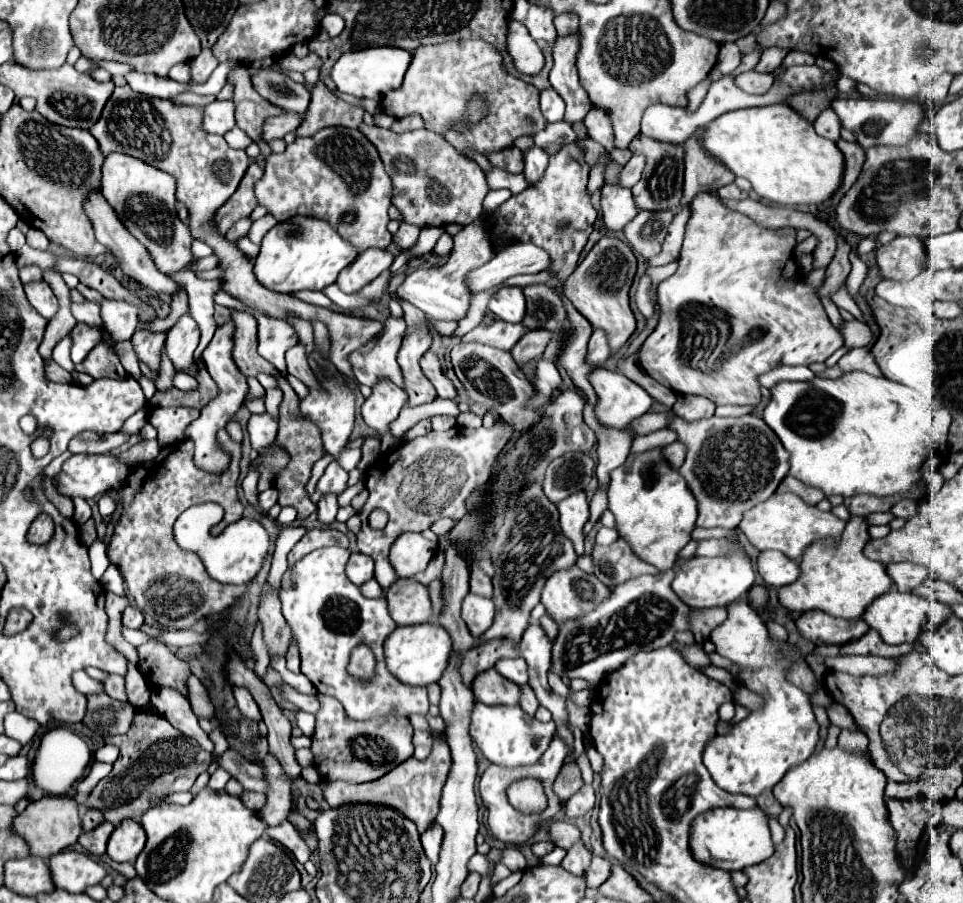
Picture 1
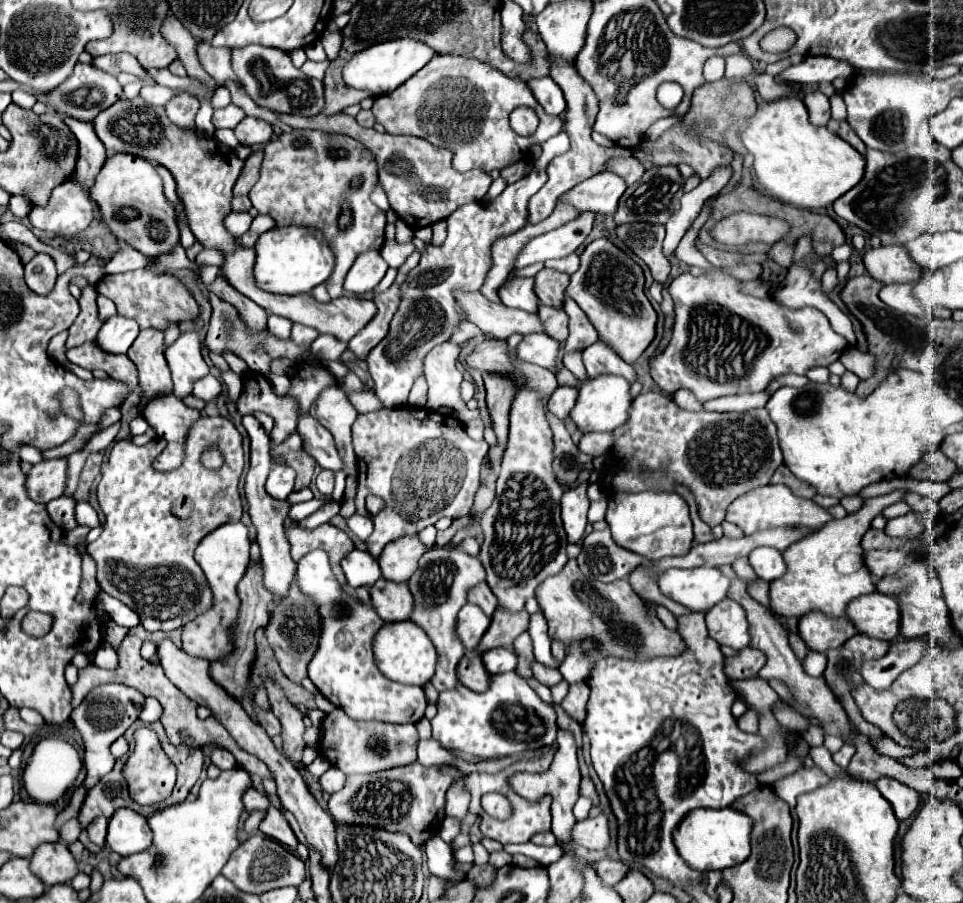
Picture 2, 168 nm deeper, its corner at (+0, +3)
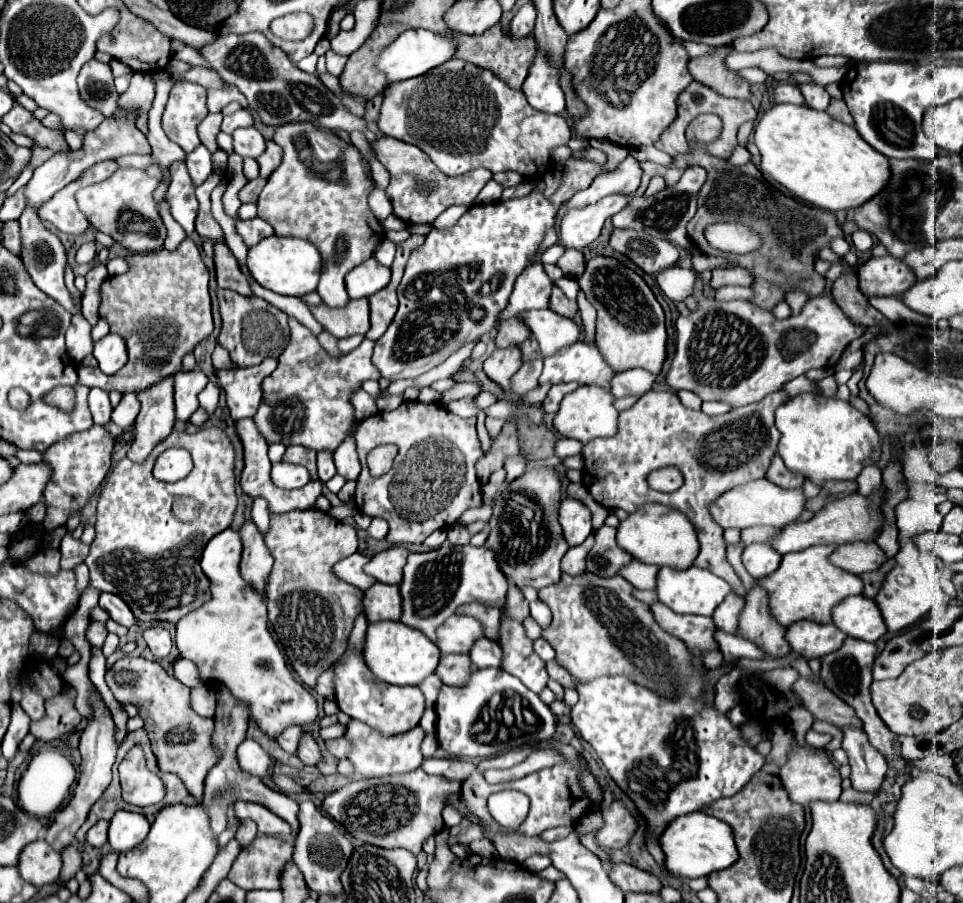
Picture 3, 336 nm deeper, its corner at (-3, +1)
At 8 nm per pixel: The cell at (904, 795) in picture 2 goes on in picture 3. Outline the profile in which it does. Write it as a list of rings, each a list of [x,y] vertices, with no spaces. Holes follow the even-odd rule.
[[[846,638],[844,644],[822,658],[822,670],[820,670],[820,680],[826,684],[826,688],[830,692],[834,692],[836,696],[840,696],[840,700],[844,700],[846,704],[850,704],[856,712],[856,716],[862,720],[862,728],[868,734],[868,740],[872,742],[872,746],[882,752],[882,756],[896,768],[900,770],[904,766],[904,758],[898,754],[898,750],[892,746],[896,734],[892,734],[886,724],[882,722],[882,718],[878,716],[876,708],[872,706],[870,700],[870,684],[872,684],[872,664],[876,658],[876,646],[872,642],[864,642],[858,638]]]

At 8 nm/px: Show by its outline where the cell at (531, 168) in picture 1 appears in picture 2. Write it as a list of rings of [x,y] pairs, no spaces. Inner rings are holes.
[[[533,166],[525,178],[509,184],[505,192],[499,194],[491,204],[475,202],[461,206],[447,218],[447,240],[443,246],[431,246],[431,226],[415,232],[417,238],[425,240],[427,250],[421,254],[421,262],[401,284],[401,306],[391,322],[389,334],[365,358],[373,378],[373,394],[385,408],[407,406],[413,380],[423,372],[423,356],[433,346],[449,340],[457,322],[463,320],[461,308],[455,304],[451,288],[481,288],[485,272],[491,268],[491,244],[499,236],[507,236],[527,224],[527,202],[545,182],[545,170]]]

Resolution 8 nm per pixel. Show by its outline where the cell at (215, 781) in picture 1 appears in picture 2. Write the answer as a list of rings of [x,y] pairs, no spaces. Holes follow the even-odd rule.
[[[211,746],[211,762],[213,762],[219,770],[229,770],[229,768],[237,766],[235,758],[233,758],[227,750],[217,748],[217,746]]]

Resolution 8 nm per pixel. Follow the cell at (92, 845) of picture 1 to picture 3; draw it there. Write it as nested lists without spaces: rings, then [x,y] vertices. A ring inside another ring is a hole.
[[[98,820],[98,822],[86,832],[86,842],[88,842],[90,846],[100,848],[100,846],[106,844],[106,840],[108,840],[108,822],[106,822],[106,820]]]

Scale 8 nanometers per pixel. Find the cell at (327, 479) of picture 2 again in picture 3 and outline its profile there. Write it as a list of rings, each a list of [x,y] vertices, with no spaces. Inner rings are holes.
[[[330,450],[318,452],[318,478],[322,482],[328,482],[334,474],[336,474],[336,468],[332,462],[332,452]]]

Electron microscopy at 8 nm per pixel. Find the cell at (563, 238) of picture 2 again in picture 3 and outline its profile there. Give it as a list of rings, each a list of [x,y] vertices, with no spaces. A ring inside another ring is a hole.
[[[612,194],[598,200],[596,204],[588,204],[584,208],[576,208],[568,212],[560,222],[558,244],[562,244],[564,248],[576,248],[576,250],[586,248],[600,236],[600,230],[606,218],[624,210],[628,206],[628,200],[632,200],[632,196]]]

